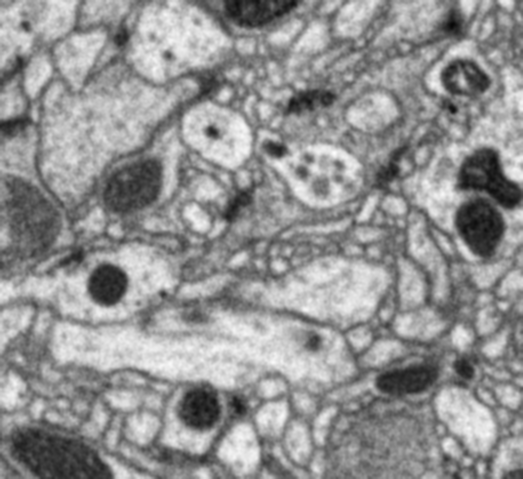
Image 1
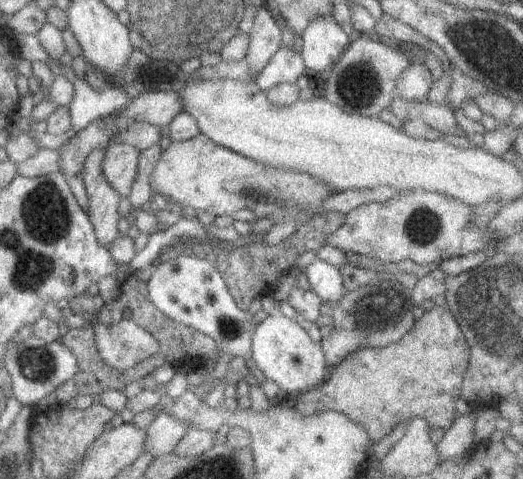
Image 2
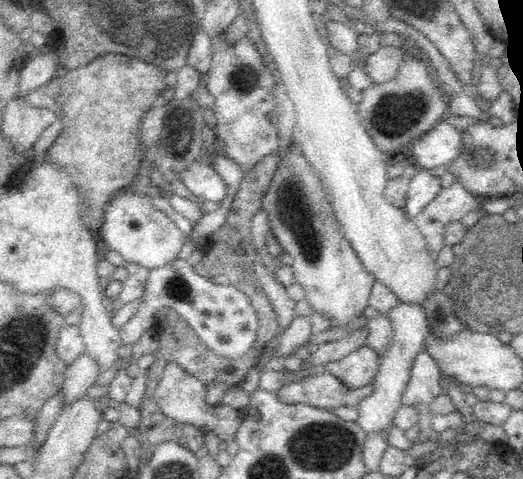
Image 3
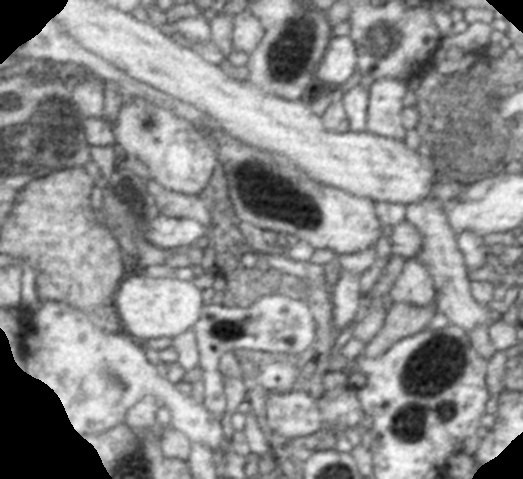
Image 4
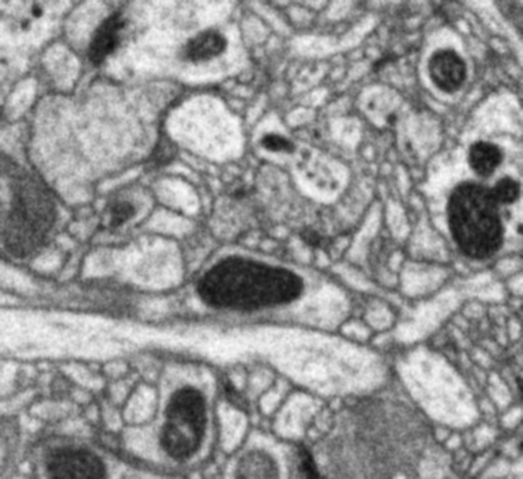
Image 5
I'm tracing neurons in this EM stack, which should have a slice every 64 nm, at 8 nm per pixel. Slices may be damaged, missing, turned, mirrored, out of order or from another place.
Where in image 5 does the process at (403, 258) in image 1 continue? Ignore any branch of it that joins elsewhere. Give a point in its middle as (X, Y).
(422, 279)

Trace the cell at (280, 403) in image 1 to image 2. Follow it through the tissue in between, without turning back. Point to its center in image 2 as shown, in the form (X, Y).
(286, 66)

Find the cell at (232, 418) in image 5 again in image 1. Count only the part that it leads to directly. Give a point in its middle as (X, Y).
(238, 449)

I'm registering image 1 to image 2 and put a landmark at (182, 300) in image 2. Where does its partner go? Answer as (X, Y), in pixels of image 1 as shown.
(328, 165)

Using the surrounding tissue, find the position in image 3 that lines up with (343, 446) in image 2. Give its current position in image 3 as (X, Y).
(43, 196)

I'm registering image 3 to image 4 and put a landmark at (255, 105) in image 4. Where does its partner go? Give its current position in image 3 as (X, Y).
(339, 130)

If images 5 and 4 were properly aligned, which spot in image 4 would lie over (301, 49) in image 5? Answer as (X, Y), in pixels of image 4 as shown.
(193, 422)

